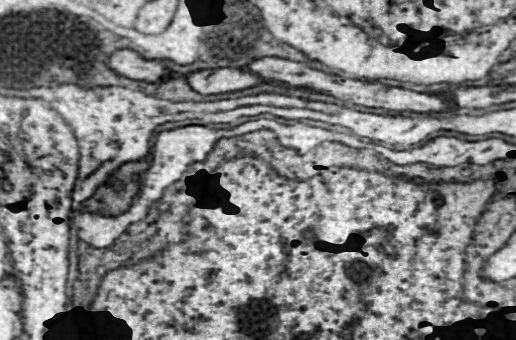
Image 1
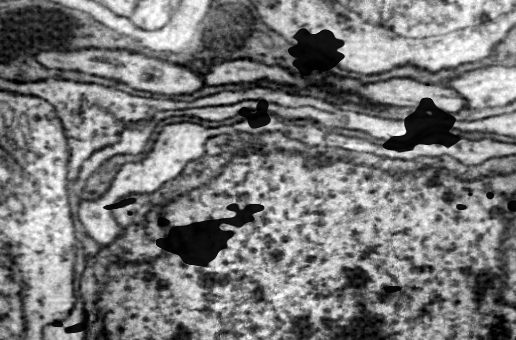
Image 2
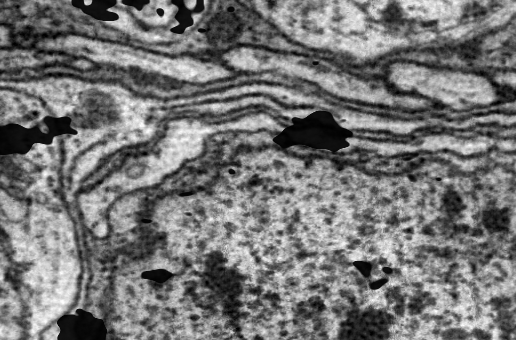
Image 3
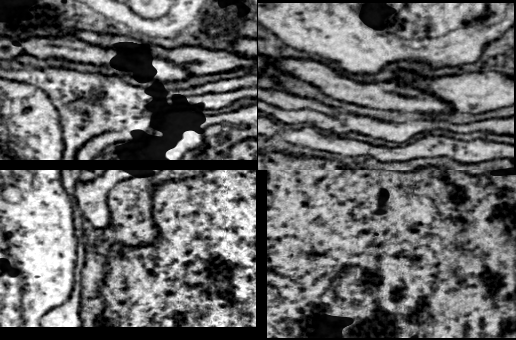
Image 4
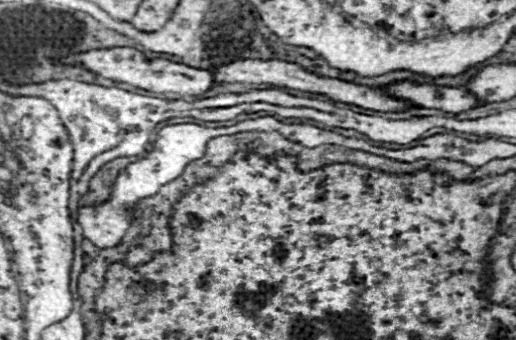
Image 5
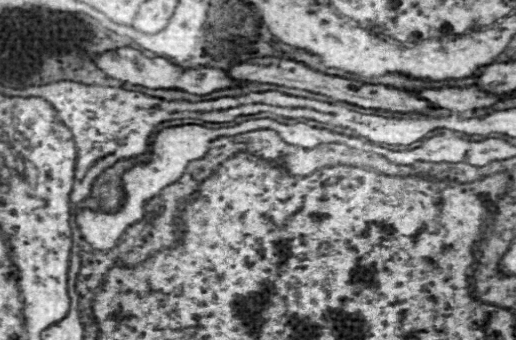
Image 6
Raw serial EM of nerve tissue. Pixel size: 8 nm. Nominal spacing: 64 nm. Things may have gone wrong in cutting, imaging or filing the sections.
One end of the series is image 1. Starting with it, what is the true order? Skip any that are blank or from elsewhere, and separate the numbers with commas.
1, 6, 5, 2, 4, 3

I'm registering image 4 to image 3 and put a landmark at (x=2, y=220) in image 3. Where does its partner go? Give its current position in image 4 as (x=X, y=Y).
(x=0, y=207)

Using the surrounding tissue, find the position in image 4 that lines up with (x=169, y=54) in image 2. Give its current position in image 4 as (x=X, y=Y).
(x=167, y=43)

